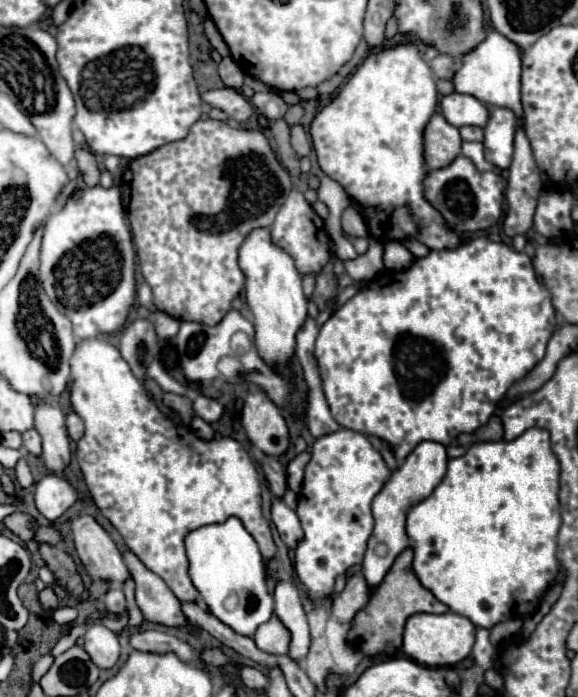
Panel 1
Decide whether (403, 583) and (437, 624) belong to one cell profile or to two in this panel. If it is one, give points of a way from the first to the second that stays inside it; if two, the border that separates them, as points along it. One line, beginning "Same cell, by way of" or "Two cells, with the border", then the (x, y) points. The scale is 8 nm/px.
Two cells, with the border (402, 650), (403, 634), (406, 626), (406, 621), (412, 615), (418, 613), (442, 614), (446, 613), (446, 611), (449, 610)

